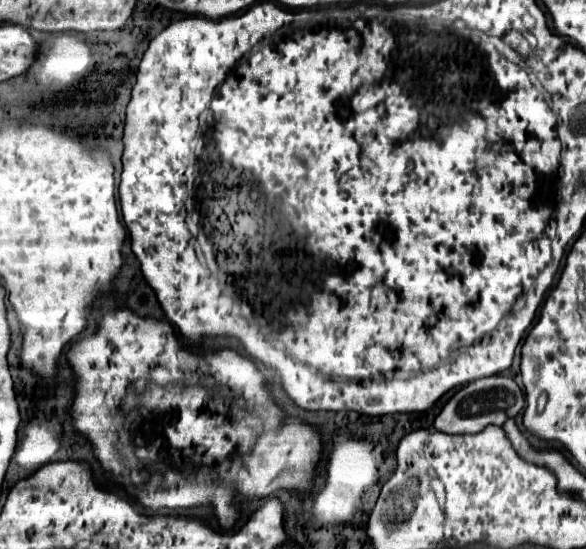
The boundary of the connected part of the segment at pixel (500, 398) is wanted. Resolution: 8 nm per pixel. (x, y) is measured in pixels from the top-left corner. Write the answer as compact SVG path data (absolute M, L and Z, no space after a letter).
M488 376L474 380L460 388L436 416L434 426L448 434L476 434L490 424L502 426L508 418L514 418L524 406L524 394L520 386L508 376Z

